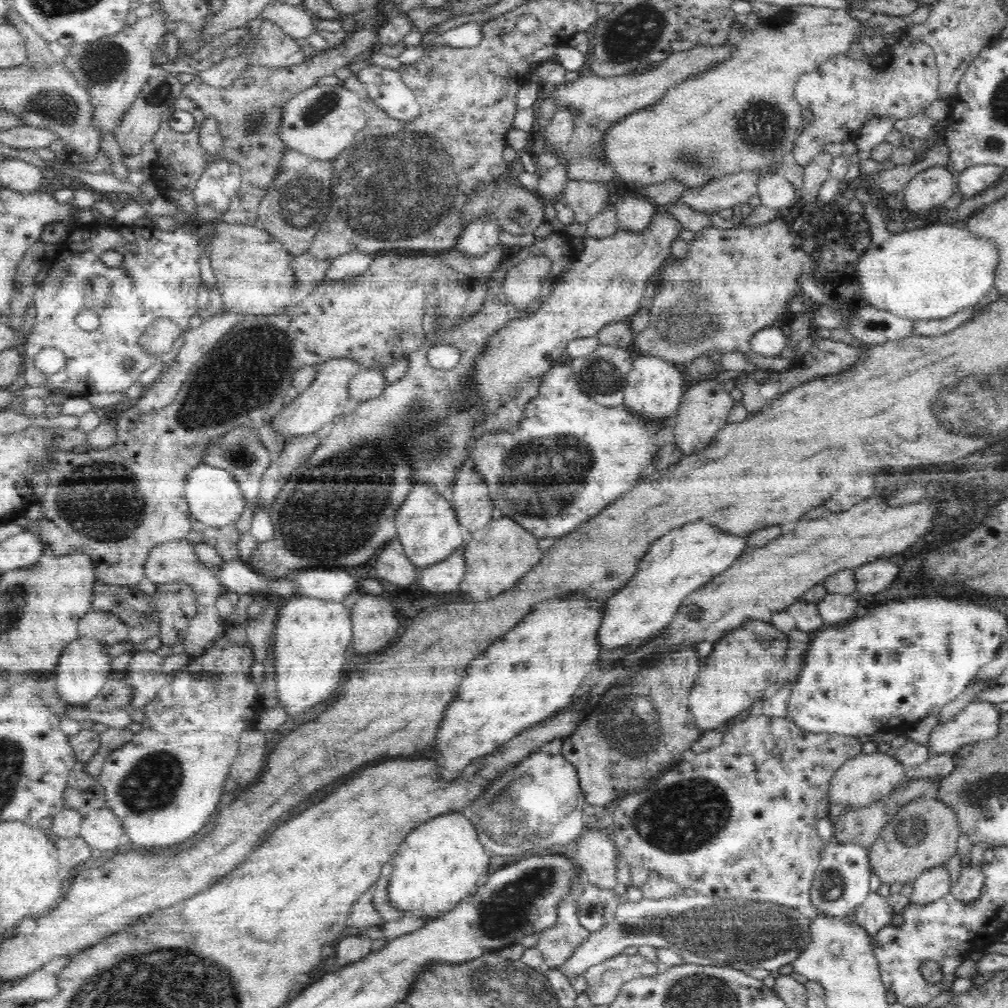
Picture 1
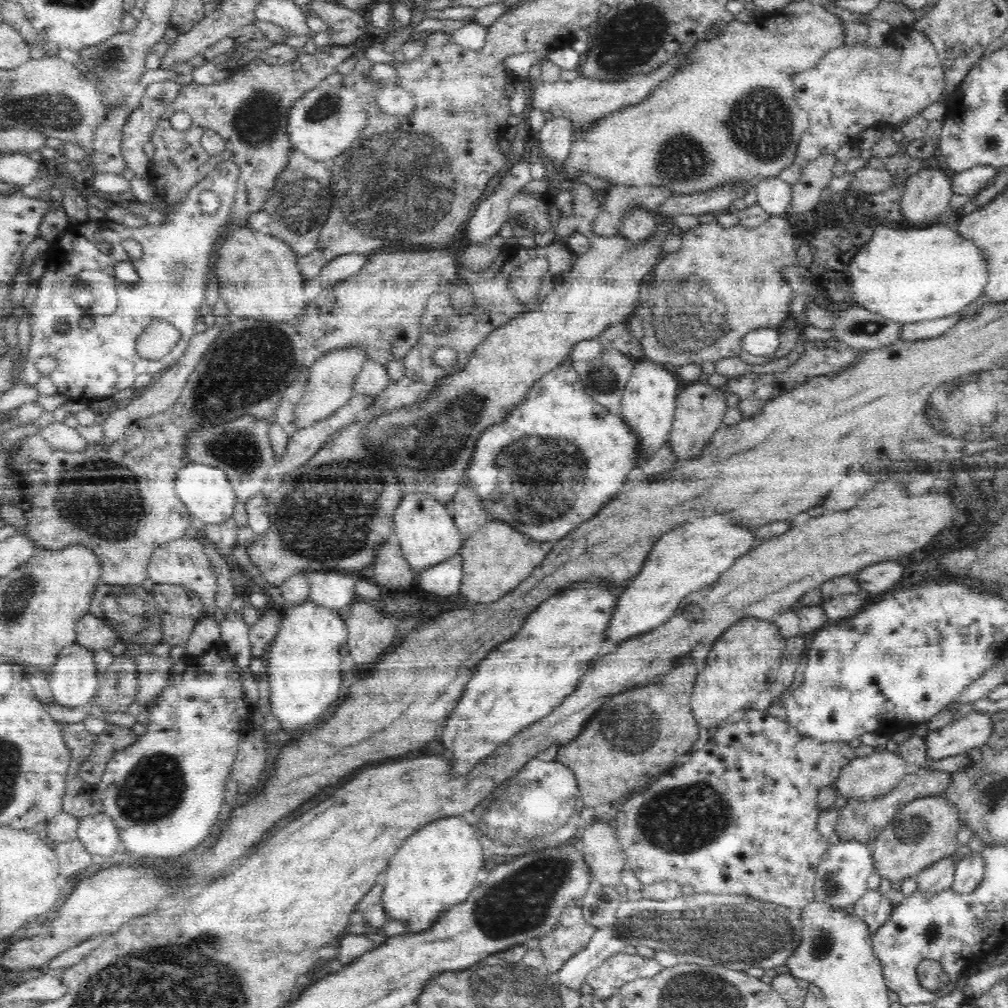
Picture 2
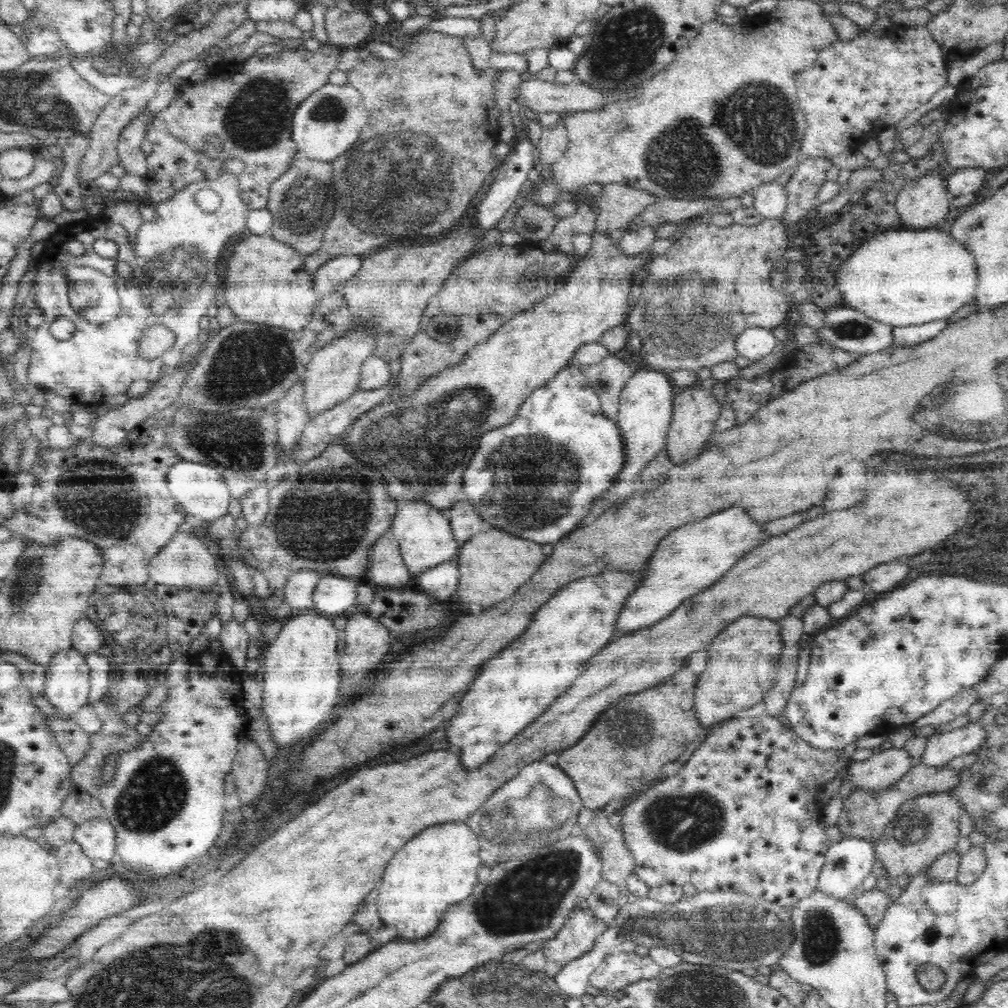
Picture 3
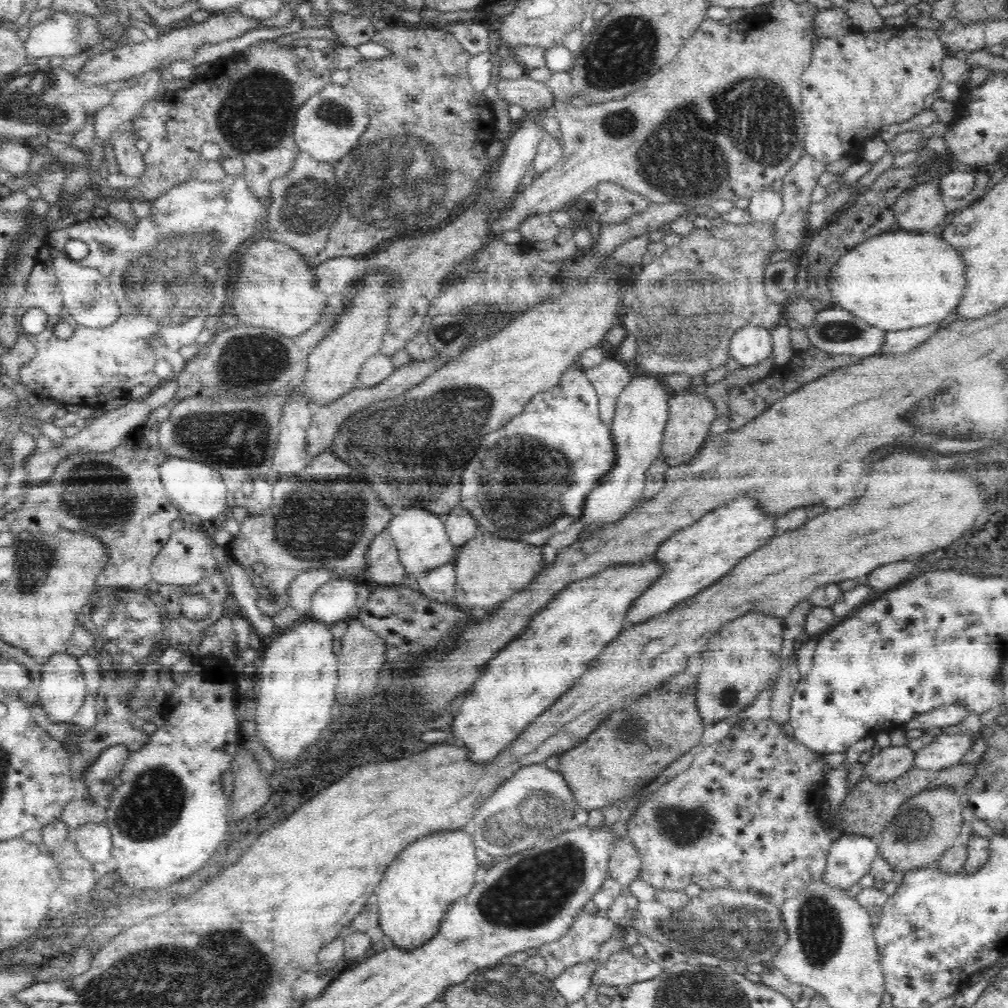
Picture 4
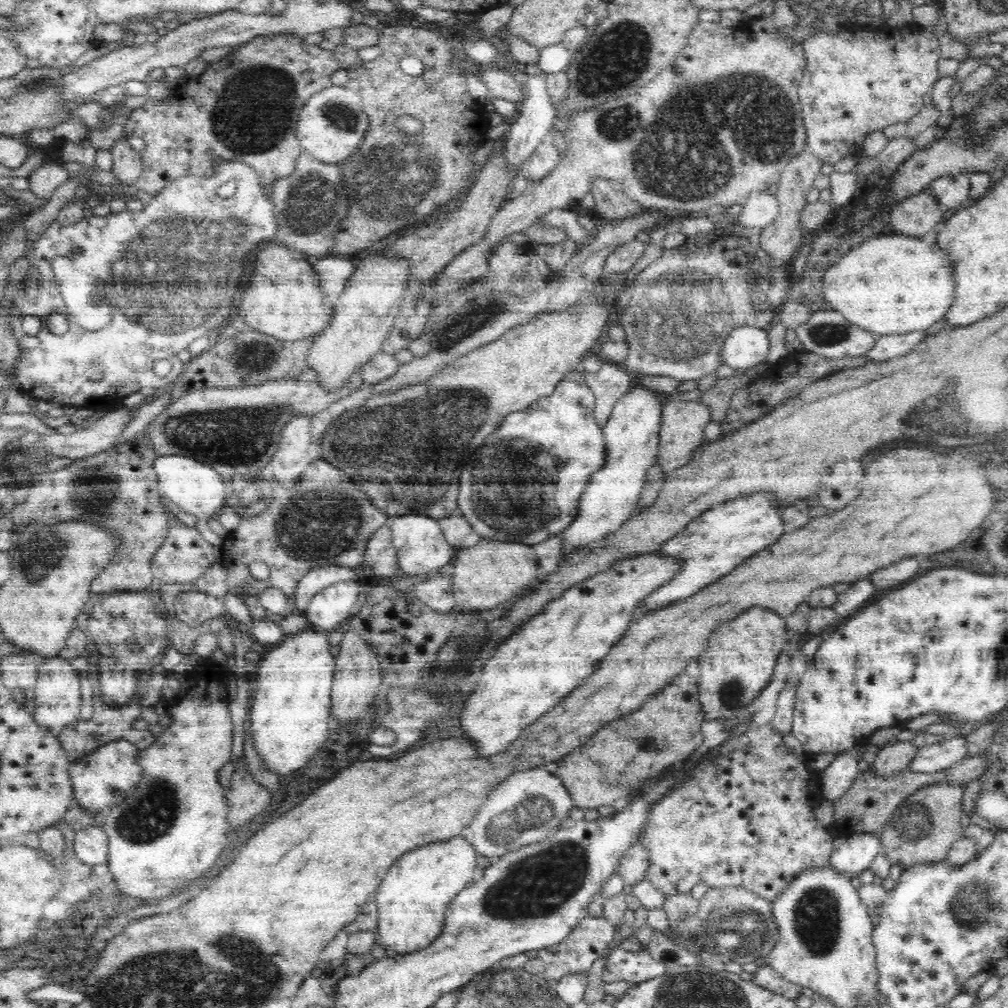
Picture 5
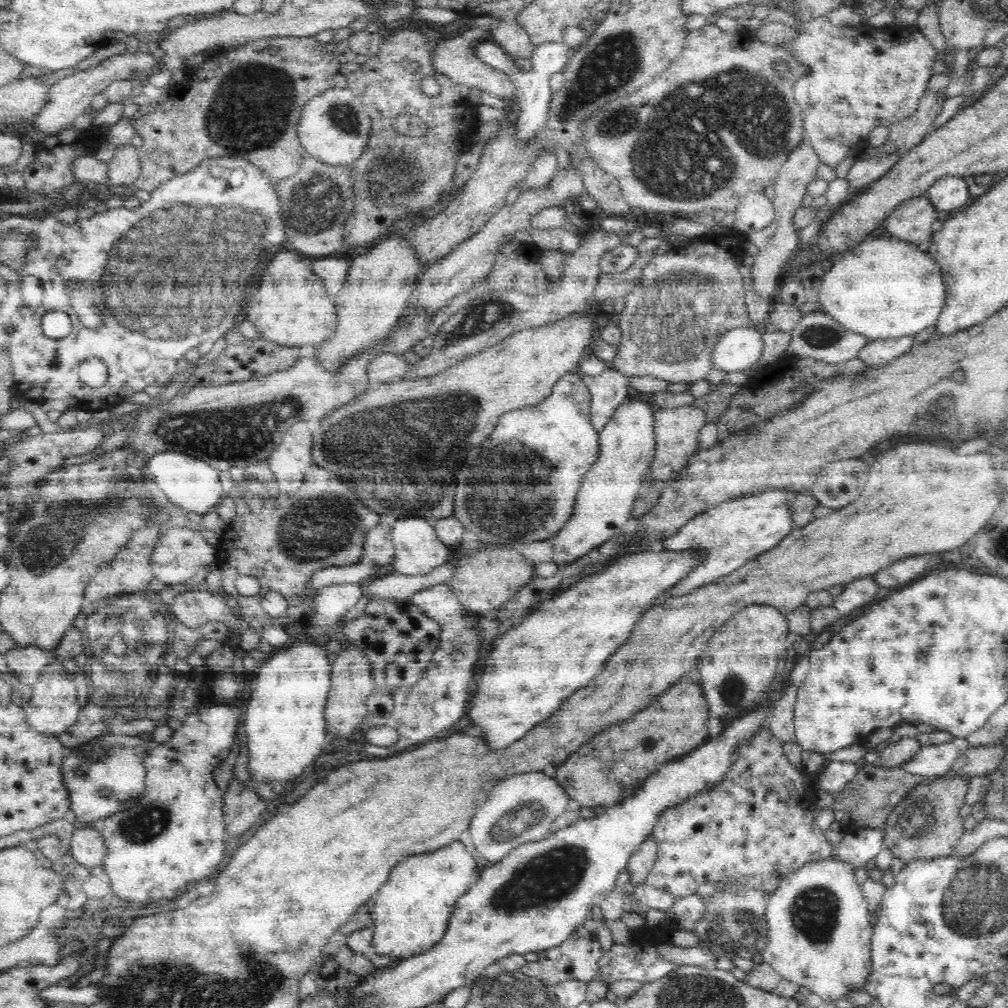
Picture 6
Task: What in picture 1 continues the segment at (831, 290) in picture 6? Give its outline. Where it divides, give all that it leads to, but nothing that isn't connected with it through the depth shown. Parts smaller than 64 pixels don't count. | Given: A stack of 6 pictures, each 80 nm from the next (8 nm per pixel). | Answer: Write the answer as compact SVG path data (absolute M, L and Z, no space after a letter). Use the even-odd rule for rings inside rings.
M855 182L848 188L844 187L843 191L846 192L846 200L856 198L862 202L867 229L871 236L870 244L856 264L856 277L860 286L857 303L875 306L908 320L943 319L959 310L974 306L994 286L992 282L998 267L999 254L998 247L989 238L976 238L968 230L956 228L954 224L926 224L924 228L892 233L882 224L881 212L877 205L878 198L874 190L866 190L862 183Z

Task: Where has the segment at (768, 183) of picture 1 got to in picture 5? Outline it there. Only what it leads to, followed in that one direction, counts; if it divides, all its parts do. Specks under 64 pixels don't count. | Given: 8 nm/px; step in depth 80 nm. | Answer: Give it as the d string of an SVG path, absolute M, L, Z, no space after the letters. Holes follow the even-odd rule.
M755 191L748 195L742 205L737 224L742 228L765 229L776 220L779 213L779 204L775 195L766 191Z

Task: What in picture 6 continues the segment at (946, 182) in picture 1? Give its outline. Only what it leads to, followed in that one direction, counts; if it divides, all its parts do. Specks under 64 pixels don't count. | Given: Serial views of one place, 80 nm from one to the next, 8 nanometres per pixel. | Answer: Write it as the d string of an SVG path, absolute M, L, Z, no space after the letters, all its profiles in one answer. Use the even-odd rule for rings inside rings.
M924 194L898 205L885 220L884 228L898 240L920 244L933 235L932 223L935 220L938 220L938 210Z

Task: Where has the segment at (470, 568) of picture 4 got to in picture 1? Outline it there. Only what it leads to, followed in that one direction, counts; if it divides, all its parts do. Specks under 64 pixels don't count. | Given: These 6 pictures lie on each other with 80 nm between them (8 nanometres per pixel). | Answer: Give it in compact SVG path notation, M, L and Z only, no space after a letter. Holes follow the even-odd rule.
M496 515L486 526L473 531L473 537L464 546L463 555L466 561L464 580L460 590L470 594L476 600L496 598L500 592L512 588L532 566L542 560L542 550L530 528L522 528L516 520Z

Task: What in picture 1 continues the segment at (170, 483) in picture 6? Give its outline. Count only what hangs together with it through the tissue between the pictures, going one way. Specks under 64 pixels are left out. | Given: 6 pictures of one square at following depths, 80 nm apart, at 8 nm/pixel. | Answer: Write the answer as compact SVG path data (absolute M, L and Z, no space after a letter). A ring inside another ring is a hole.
M204 463L194 467L187 474L183 489L192 516L206 526L221 527L234 523L244 507L249 505L245 498L242 498L241 487L238 486L236 478L226 470Z

